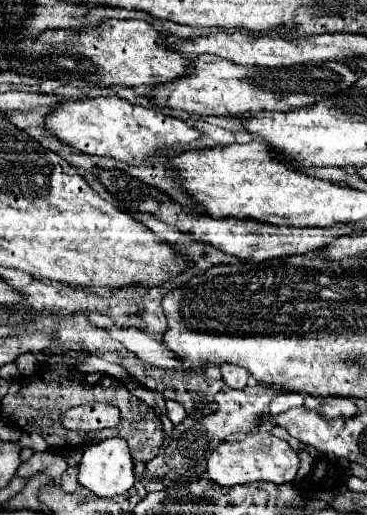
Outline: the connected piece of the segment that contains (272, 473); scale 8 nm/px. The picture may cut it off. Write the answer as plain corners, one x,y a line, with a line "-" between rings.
253,430
245,434
243,440
223,442
209,456
207,478
219,482
221,486
237,486
251,482
273,482
273,484
289,484
295,480
299,468
297,452
281,438
275,438
271,432

